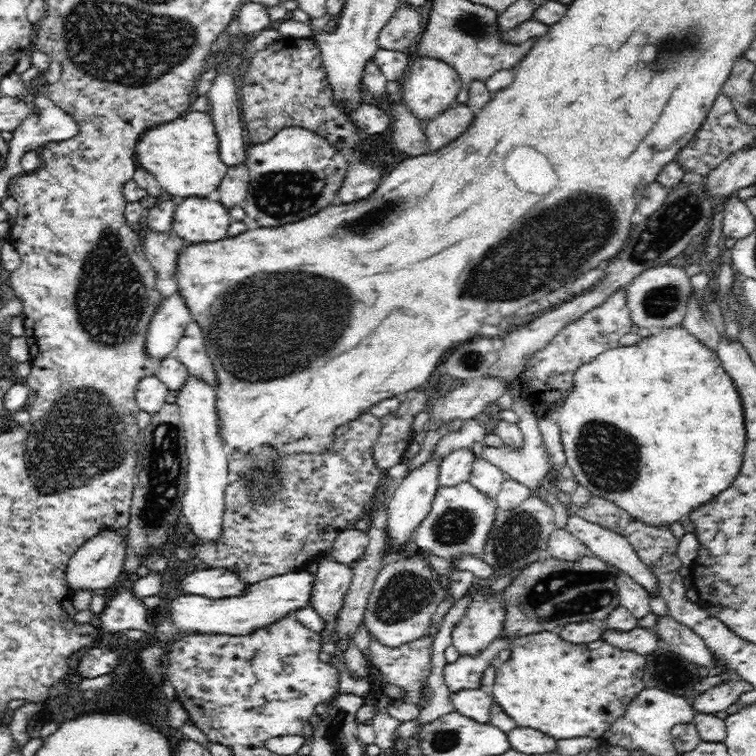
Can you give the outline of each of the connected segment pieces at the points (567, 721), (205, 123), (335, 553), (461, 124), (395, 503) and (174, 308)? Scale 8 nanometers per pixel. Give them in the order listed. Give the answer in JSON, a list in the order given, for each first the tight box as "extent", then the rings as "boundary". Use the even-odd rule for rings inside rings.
[{"extent":[489,631,646,740],"boundary":[[[556,631],[539,632],[514,639],[510,658],[498,663],[493,686],[489,689],[493,700],[506,712],[516,726],[540,730],[556,740],[562,738],[600,738],[613,722],[625,712],[627,706],[641,690],[646,659],[632,650],[620,650],[606,641],[572,644],[560,638]]]},{"extent":[135,111,229,200],"boundary":[[[191,111],[172,122],[156,124],[138,140],[135,148],[137,166],[156,177],[162,190],[179,200],[206,197],[226,176],[229,166],[219,154],[219,138],[209,111]]]},{"extent":[330,526,368,565],"boundary":[[[352,526],[339,531],[330,550],[330,556],[342,564],[352,565],[357,558],[360,558],[364,554],[368,543],[368,533]]]},{"extent":[423,103,475,152],"boundary":[[[458,103],[432,120],[425,122],[423,131],[427,136],[429,150],[431,152],[437,151],[468,130],[474,120],[475,113],[470,105]]]},{"extent":[386,458,442,555],"boundary":[[[429,458],[420,467],[409,471],[409,473],[400,482],[392,498],[388,500],[387,526],[386,530],[390,535],[390,552],[388,555],[395,555],[402,550],[406,542],[412,538],[413,532],[418,528],[426,515],[431,511],[435,493],[439,490],[439,468],[442,460]]]},{"extent":[145,290,192,362],"boundary":[[[178,290],[172,296],[162,298],[150,319],[145,339],[146,355],[159,362],[170,357],[192,320],[192,313]]]}]

